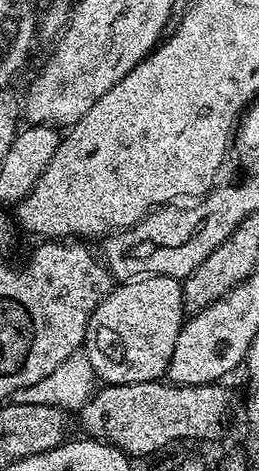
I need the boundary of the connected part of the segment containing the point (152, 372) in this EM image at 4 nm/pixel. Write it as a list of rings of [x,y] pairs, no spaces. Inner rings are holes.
[[[138,277],[117,284],[112,292],[105,295],[102,303],[98,303],[94,315],[90,315],[82,351],[90,359],[90,367],[94,367],[97,378],[104,385],[158,381],[168,372],[170,355],[174,355],[174,343],[178,343],[185,320],[184,287],[177,278]]]

